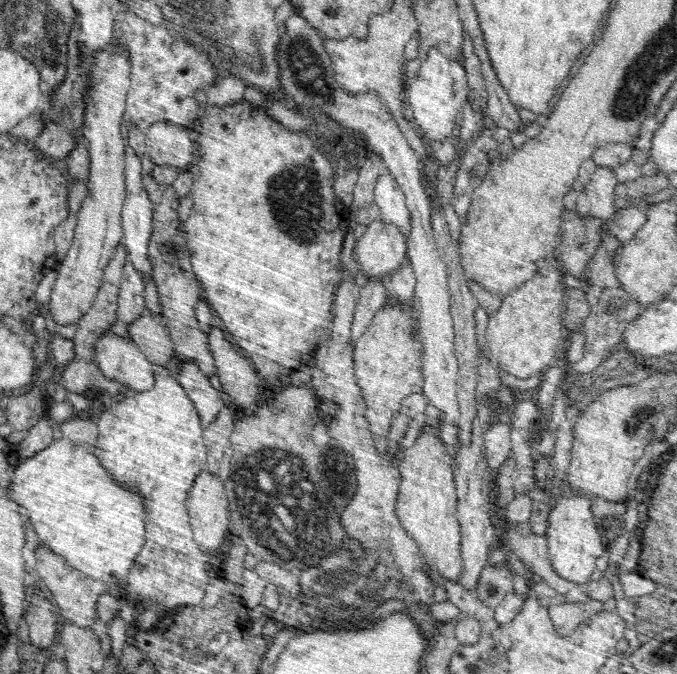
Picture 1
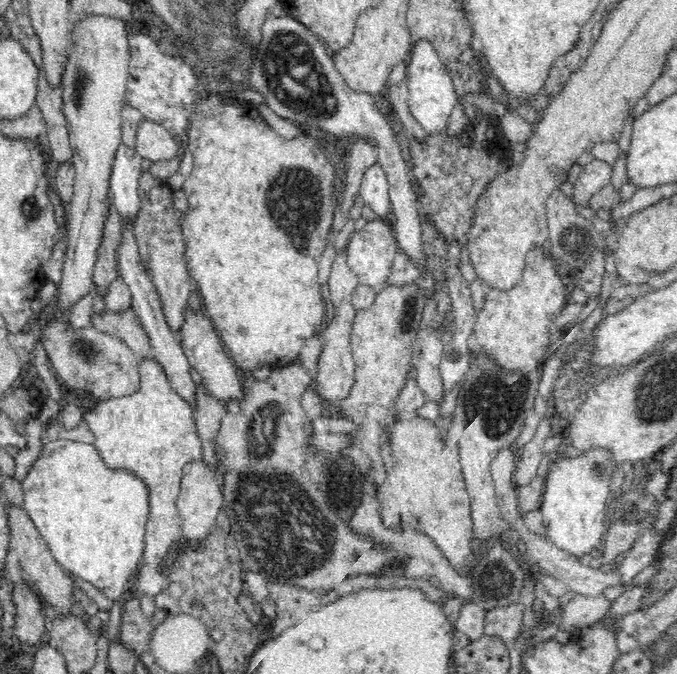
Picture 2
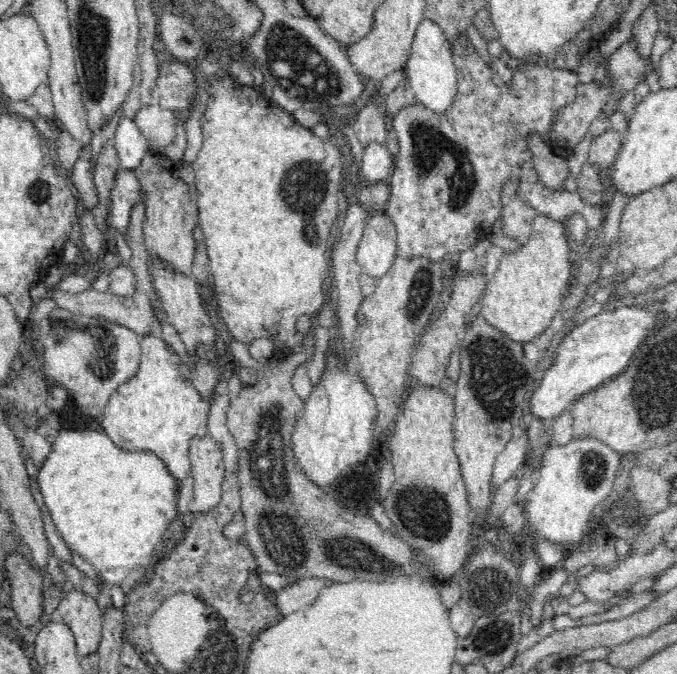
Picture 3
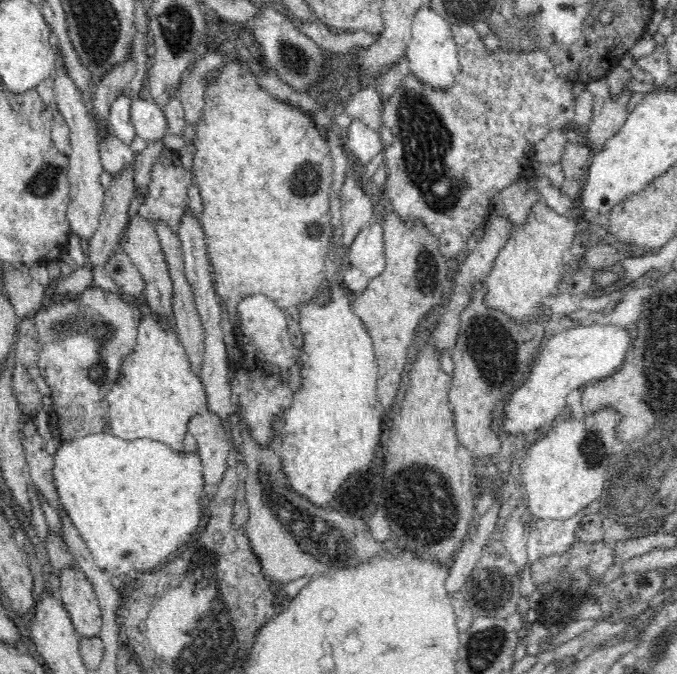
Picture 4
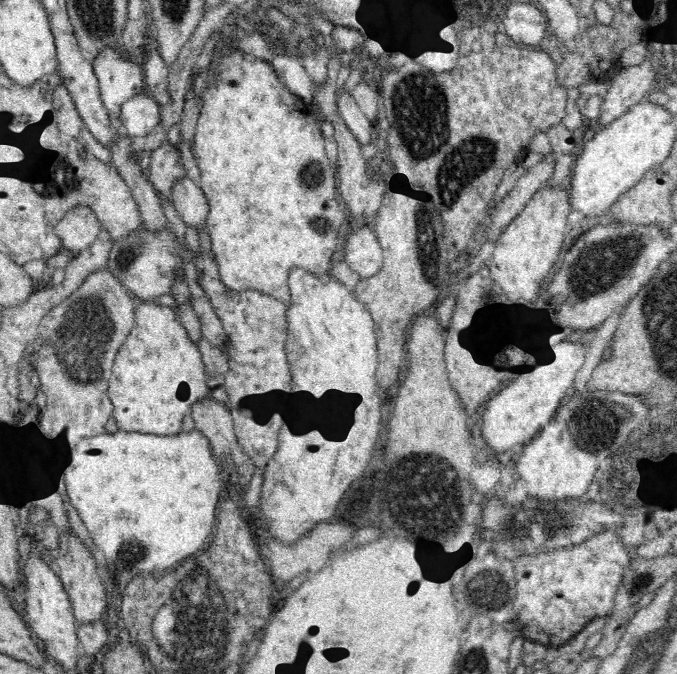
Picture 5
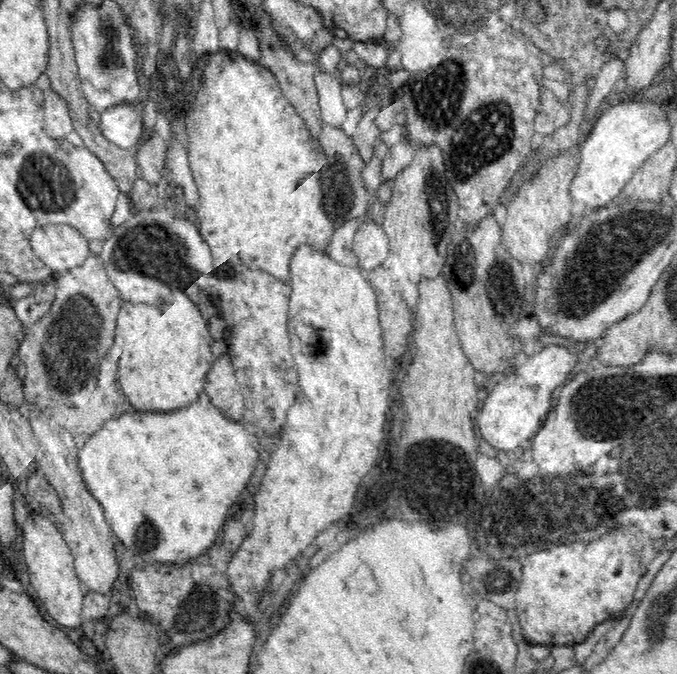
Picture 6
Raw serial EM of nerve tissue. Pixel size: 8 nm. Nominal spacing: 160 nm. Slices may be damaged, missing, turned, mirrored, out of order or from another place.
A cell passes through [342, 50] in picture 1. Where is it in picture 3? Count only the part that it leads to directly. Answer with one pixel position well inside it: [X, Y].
[387, 49]

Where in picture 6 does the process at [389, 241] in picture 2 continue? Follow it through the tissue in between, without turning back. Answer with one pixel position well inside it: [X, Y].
[372, 244]

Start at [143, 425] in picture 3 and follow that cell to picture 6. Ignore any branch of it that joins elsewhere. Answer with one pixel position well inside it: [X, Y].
[166, 360]

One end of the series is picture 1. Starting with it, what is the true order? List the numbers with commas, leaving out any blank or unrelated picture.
1, 2, 3, 4, 5, 6

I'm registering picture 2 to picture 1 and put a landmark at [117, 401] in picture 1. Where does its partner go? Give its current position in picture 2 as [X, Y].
[110, 408]

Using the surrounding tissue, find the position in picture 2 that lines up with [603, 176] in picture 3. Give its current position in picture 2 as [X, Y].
[596, 183]

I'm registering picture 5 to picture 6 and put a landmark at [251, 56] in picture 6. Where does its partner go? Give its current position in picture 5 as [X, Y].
[262, 45]

